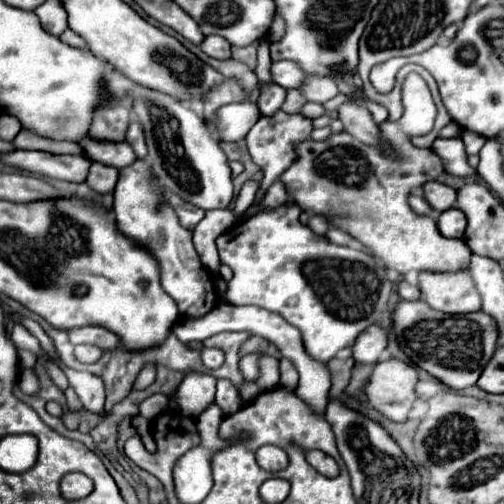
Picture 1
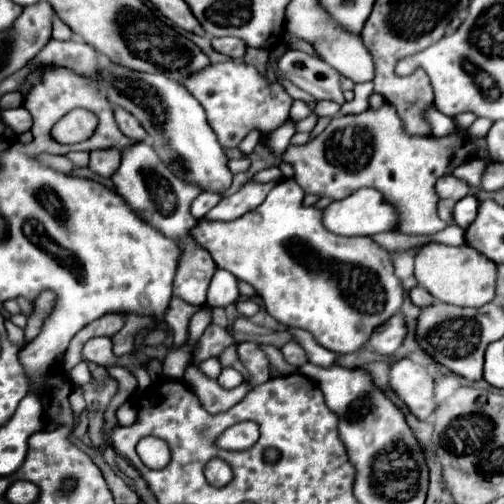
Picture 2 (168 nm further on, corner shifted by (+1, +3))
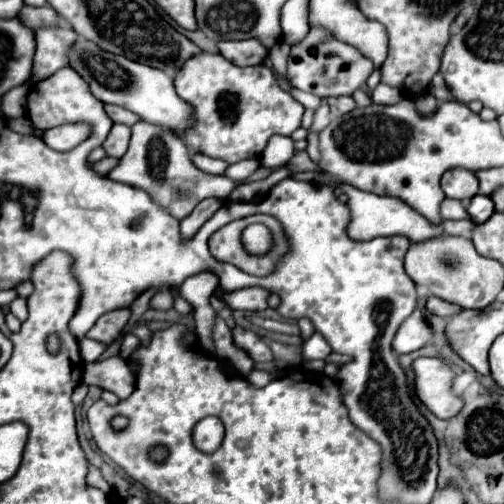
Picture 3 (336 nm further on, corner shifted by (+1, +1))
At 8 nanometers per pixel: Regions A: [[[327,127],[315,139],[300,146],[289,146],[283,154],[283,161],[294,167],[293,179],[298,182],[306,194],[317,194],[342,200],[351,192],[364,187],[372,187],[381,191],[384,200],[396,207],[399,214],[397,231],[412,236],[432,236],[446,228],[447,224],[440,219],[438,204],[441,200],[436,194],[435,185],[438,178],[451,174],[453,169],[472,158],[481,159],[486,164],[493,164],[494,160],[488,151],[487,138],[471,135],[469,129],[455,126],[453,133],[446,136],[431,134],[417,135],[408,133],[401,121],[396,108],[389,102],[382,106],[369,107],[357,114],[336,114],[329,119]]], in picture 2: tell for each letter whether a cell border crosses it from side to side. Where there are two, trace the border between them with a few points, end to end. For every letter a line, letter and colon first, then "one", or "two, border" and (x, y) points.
A: one

